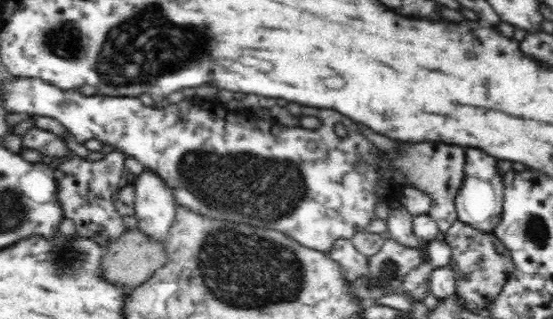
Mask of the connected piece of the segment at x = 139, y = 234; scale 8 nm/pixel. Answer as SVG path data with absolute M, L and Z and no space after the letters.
M137 226L127 229L105 248L101 269L105 279L116 285L142 285L146 279L166 263L165 240L151 240Z

